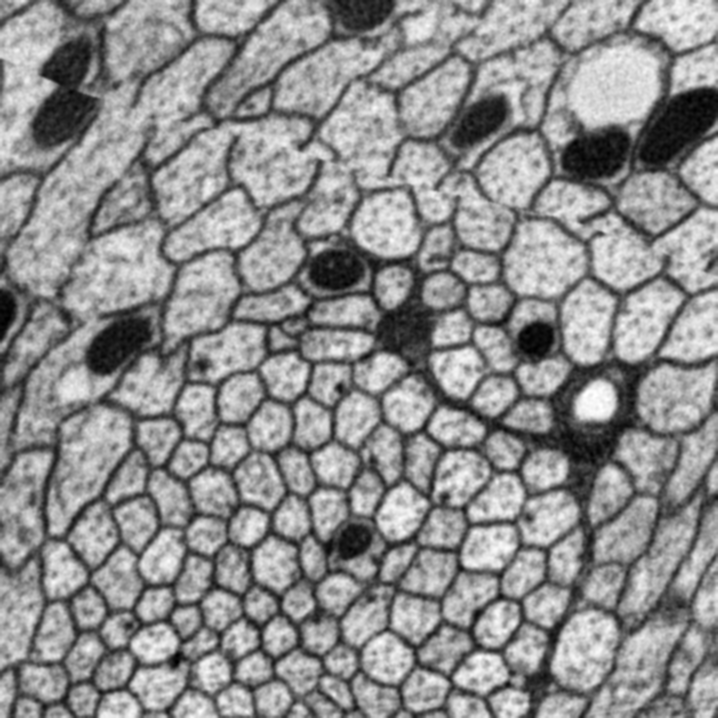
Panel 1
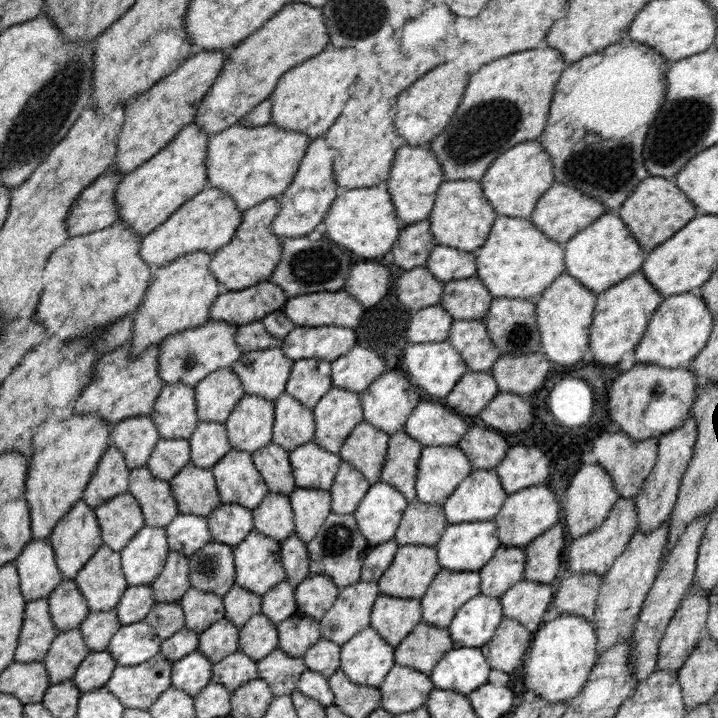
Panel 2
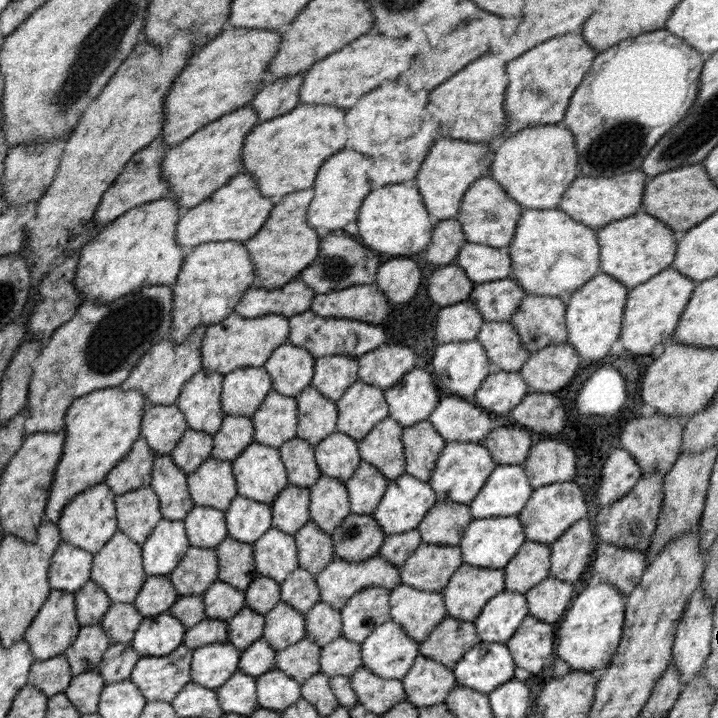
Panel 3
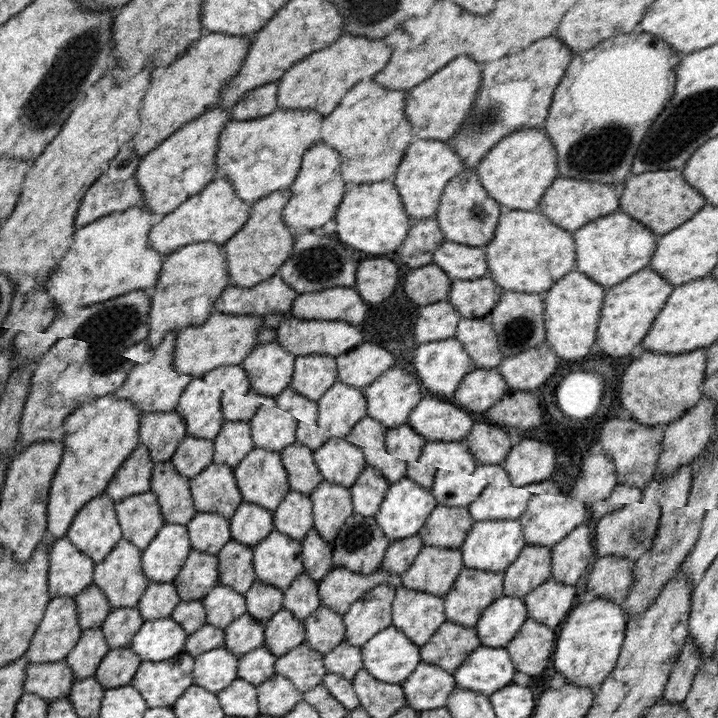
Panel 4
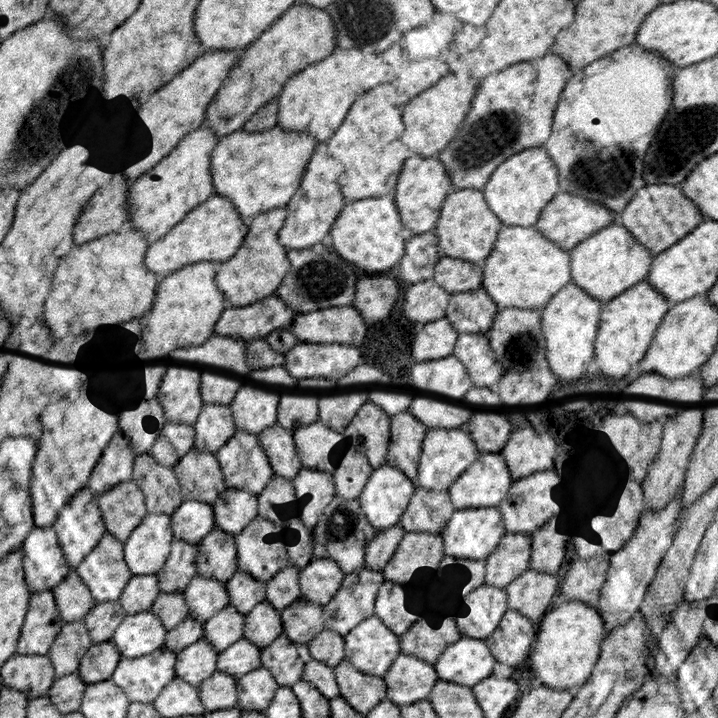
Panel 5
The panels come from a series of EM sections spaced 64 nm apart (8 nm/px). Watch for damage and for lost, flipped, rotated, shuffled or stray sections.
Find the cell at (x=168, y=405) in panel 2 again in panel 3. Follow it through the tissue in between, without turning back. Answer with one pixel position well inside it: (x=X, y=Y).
(x=200, y=400)

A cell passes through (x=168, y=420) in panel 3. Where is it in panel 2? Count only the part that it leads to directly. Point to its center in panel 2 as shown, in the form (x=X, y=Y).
(x=138, y=437)

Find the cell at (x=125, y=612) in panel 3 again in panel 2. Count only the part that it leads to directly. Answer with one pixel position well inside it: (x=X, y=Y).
(x=98, y=628)

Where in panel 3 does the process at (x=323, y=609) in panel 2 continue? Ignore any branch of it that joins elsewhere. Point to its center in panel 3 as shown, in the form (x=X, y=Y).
(x=341, y=580)

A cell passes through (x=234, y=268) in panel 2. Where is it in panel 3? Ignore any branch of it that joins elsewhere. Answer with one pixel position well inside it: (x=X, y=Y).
(x=287, y=244)

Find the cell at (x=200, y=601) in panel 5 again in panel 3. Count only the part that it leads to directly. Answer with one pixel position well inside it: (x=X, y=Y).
(x=223, y=601)

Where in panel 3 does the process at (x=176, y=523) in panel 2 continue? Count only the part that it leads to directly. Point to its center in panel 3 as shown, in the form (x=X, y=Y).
(x=206, y=527)

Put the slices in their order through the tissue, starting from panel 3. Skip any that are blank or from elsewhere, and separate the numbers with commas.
3, 4, 1, 5, 2

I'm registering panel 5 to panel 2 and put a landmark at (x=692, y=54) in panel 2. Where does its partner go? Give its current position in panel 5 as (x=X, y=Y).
(x=692, y=62)

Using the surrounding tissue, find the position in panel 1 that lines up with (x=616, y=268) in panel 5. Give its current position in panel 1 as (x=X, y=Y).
(x=627, y=263)

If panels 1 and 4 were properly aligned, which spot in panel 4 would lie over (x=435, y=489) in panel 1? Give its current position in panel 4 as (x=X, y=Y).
(x=434, y=487)

